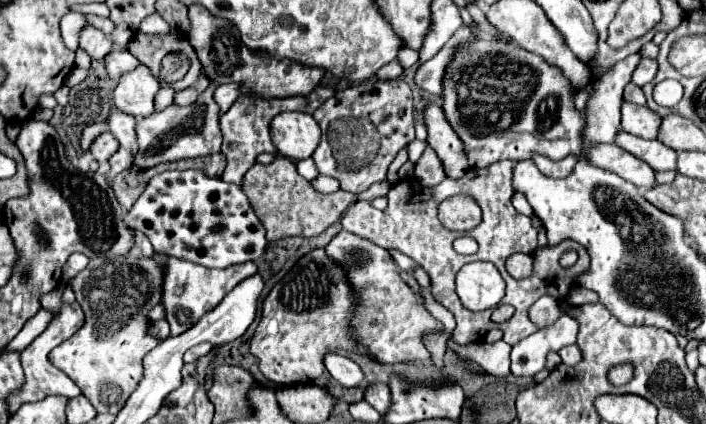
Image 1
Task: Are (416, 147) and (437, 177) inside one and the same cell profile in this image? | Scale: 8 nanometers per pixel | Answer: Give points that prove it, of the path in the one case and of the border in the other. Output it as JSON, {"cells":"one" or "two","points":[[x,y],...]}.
{"cells":"two","points":[[414,165],[422,156],[424,150],[428,145]]}

